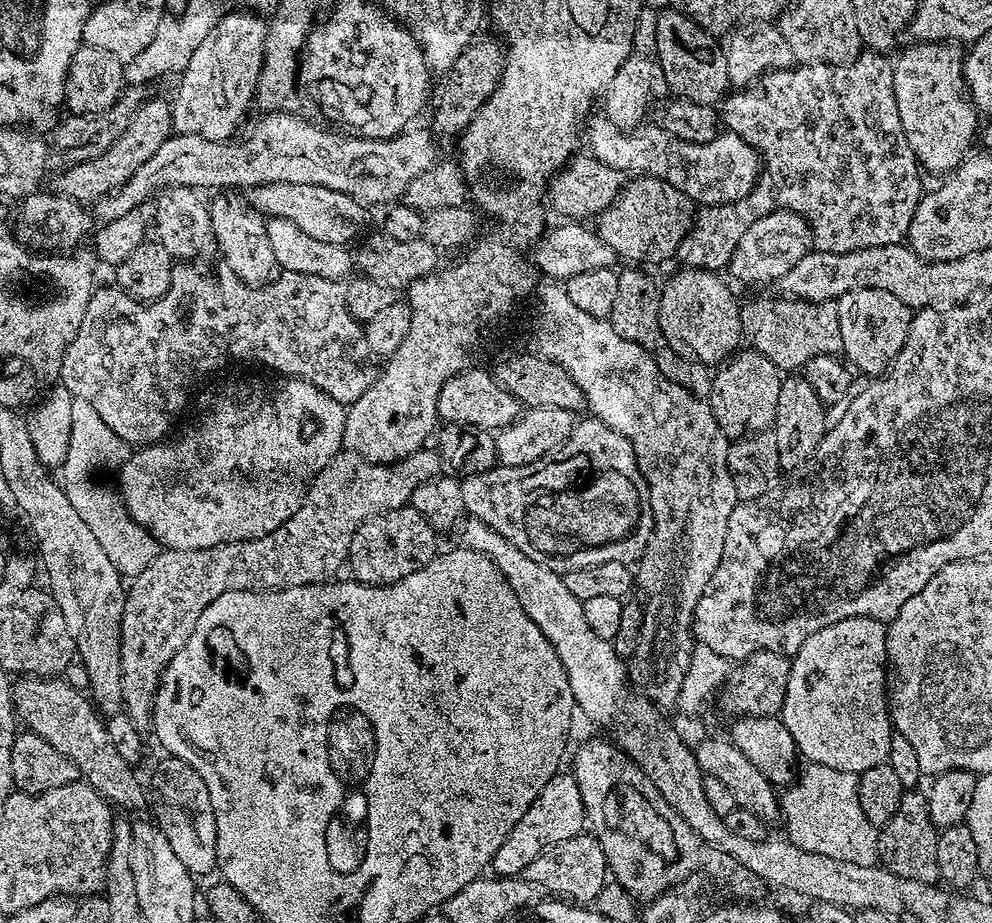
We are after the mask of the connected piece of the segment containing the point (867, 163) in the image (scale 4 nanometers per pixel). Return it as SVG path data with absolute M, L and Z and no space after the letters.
M864 50L850 64L805 64L772 70L757 83L761 84L753 92L734 93L735 91L733 91L723 101L722 124L731 135L740 136L760 155L762 161L760 179L752 187L752 193L736 204L713 204L701 207L695 213L692 229L686 234L686 238L682 238L675 259L677 261L681 260L681 265L684 268L698 268L702 272L719 273L720 268L724 270L729 267L731 256L734 254L735 247L738 246L742 234L745 234L746 230L764 215L770 215L771 212L780 209L788 209L788 211L796 212L804 217L805 222L809 224L812 230L813 245L822 252L846 254L847 252L858 252L867 248L882 248L891 244L903 245L910 230L910 224L914 222L914 212L918 210L918 202L922 195L922 187L920 188L922 169L916 162L914 150L910 150L910 142L906 142L906 130L902 130L902 118L898 118L898 102L894 98L894 74L892 73L894 64L891 59L888 59L887 55Z

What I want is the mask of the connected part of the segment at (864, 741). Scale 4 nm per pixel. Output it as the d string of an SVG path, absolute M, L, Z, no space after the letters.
M869 616L834 622L802 642L790 660L786 698L778 716L805 761L857 774L887 761L894 735L886 695L887 662L885 621Z

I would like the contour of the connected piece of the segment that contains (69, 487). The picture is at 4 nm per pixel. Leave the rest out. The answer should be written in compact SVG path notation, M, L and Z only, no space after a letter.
M73 399L70 415L74 422L74 426L70 430L70 450L58 472L66 498L70 498L70 506L74 506L74 510L81 516L82 522L86 522L86 526L90 526L95 540L102 545L106 558L110 558L110 562L114 562L121 577L131 578L142 574L142 570L146 570L146 566L150 566L150 562L154 562L154 558L162 551L161 545L157 544L156 539L141 524L134 522L134 518L130 518L123 500L120 499L119 491L113 485L112 488L108 485L108 475L111 472L112 475L119 473L120 467L128 459L129 445L125 444L122 438L118 438L118 434L114 434L114 430L110 430L110 426L106 426L106 422L102 422L98 410L94 410L94 406L90 406L90 402Z

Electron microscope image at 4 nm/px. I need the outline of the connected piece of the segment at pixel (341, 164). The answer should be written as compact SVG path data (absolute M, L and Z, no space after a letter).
M281 110L261 115L261 120L253 126L248 137L245 140L237 139L235 142L207 140L198 134L174 134L169 140L162 142L161 148L134 174L134 178L130 178L130 182L123 184L117 192L111 192L104 199L95 201L97 221L100 224L114 222L114 218L122 218L122 214L143 209L142 206L148 199L151 201L159 197L161 192L169 188L253 190L268 183L310 183L341 191L342 194L359 200L365 206L371 204L392 206L403 197L404 191L410 186L410 182L414 182L416 176L433 167L432 142L428 138L427 131L426 133L409 131L394 140L365 140L355 134L339 136L336 132L323 132L322 129L315 128L314 125L307 124L306 121L299 120L290 113L291 111Z

